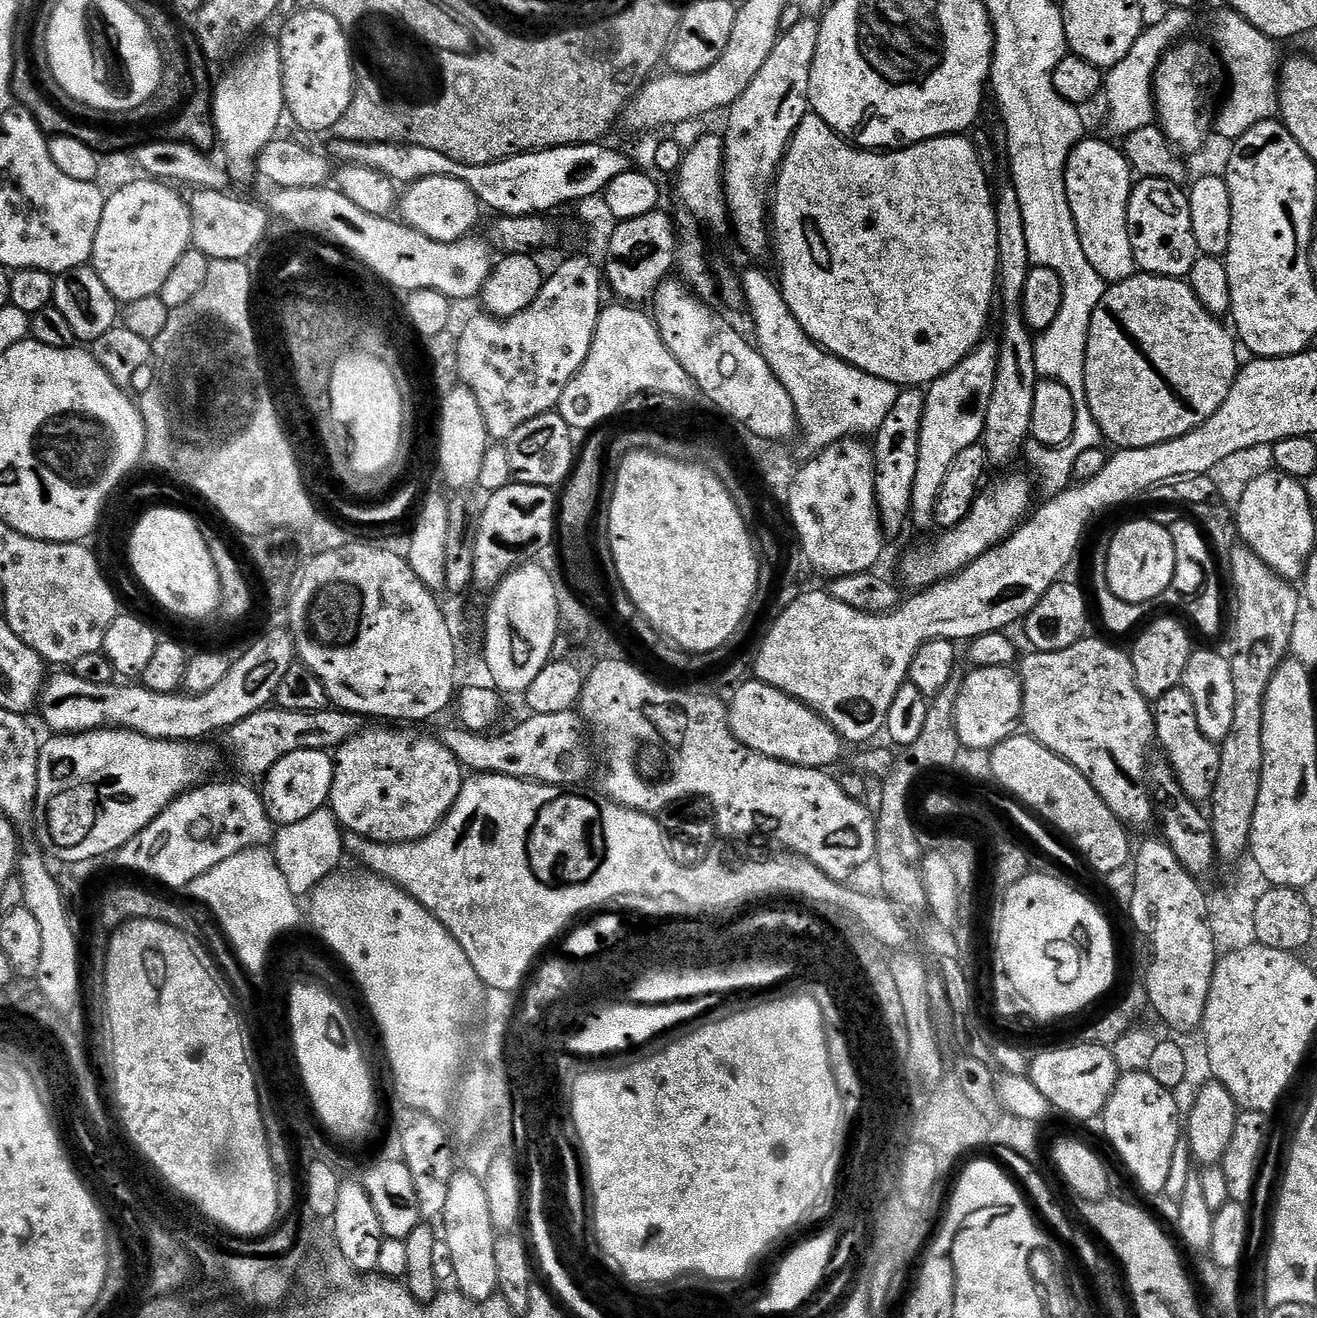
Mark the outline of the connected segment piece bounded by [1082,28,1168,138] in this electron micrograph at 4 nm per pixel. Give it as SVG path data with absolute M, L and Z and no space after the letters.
M1156 28L1156 32L1148 30L1148 36L1138 37L1130 54L1126 54L1122 62L1107 69L1100 93L1090 103L1083 105L1085 133L1096 138L1126 138L1134 134L1134 130L1142 130L1153 123L1154 77L1156 68L1164 56L1164 44L1168 44L1164 28Z

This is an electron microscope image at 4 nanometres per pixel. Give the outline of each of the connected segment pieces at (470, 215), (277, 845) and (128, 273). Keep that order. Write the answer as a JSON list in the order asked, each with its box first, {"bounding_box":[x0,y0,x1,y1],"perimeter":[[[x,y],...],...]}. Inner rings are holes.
[{"bounding_box":[402,176,482,242],"perimeter":[[[448,176],[426,177],[413,183],[407,190],[409,192],[402,196],[403,223],[426,234],[426,238],[434,238],[434,242],[458,242],[475,229],[472,227],[482,212],[482,205],[466,182]]]},{"bounding_box":[272,806,345,898],"perimeter":[[[326,806],[294,825],[279,827],[272,843],[273,860],[282,870],[291,893],[297,898],[311,895],[321,881],[333,875],[339,869],[337,867],[345,852],[340,824],[331,809]]]},{"bounding_box":[90,177,193,306],"perimeter":[[[146,177],[121,188],[104,201],[90,268],[96,271],[101,286],[109,292],[107,295],[121,305],[127,306],[142,298],[159,296],[175,264],[193,245],[192,207],[173,188],[169,183]]]}]

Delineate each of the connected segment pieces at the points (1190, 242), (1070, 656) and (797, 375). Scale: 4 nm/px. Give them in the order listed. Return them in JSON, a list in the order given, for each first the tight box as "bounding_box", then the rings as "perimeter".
[{"bounding_box":[1128,179,1200,277],"perimeter":[[[1141,179],[1128,200],[1130,246],[1134,250],[1137,269],[1149,276],[1187,277],[1200,255],[1198,242],[1194,242],[1194,226],[1190,222],[1188,192],[1176,183],[1175,179]]]},{"bounding_box":[1018,640,1173,828],"perimeter":[[[1079,640],[1074,646],[1057,652],[1033,651],[1019,661],[1018,675],[1024,686],[1022,724],[1046,750],[1058,754],[1067,764],[1087,776],[1099,790],[1102,802],[1125,826],[1140,828],[1152,820],[1156,792],[1152,788],[1173,787],[1172,763],[1158,747],[1154,731],[1154,712],[1150,701],[1138,690],[1134,666],[1127,651],[1119,652],[1104,640]]]},{"bounding_box":[742,269,901,446],"perimeter":[[[750,269],[742,276],[742,296],[752,307],[752,320],[756,323],[754,344],[778,381],[789,391],[794,410],[797,416],[804,416],[812,440],[831,446],[848,437],[859,437],[862,432],[874,433],[886,414],[893,410],[901,389],[858,370],[815,344],[794,318],[777,281],[773,277],[772,280],[766,273]]]}]

